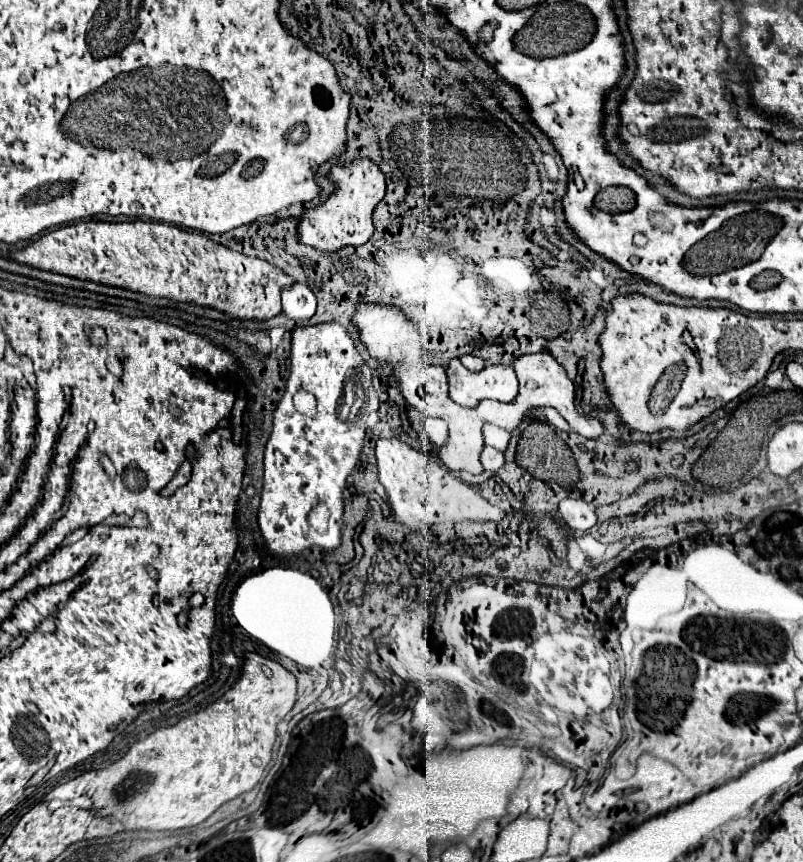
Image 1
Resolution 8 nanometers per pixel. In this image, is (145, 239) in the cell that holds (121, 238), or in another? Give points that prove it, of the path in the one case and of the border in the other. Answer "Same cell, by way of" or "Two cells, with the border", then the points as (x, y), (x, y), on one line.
Same cell, by way of (133, 238)

